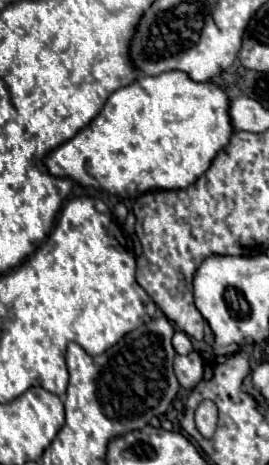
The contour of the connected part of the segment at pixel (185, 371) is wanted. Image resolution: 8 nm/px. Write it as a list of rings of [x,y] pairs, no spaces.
[[[190,352],[186,356],[174,358],[174,374],[182,388],[194,388],[204,374],[204,362],[198,352]]]

